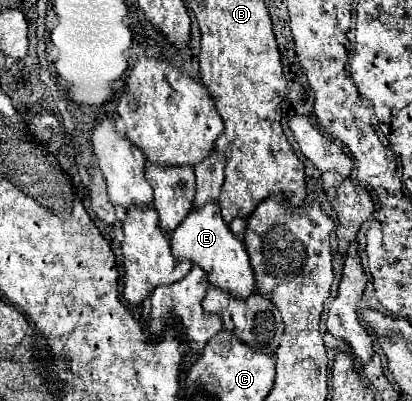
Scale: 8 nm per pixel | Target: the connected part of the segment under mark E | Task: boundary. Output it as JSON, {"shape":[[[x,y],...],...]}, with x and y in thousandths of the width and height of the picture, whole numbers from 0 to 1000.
{"shape":[[[505,504],[495,519],[471,519],[442,549],[442,559],[417,579],[413,613],[417,613],[417,633],[432,653],[456,648],[471,663],[485,663],[505,683],[510,713],[549,723],[568,743],[597,743],[621,723],[597,613],[587,599],[578,599],[558,579],[549,554],[539,549],[529,504]]]}

